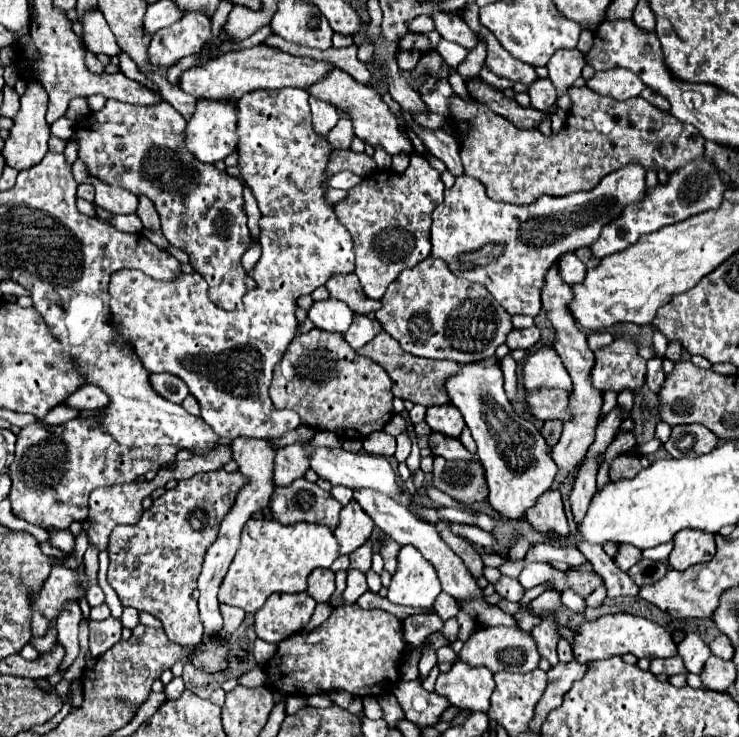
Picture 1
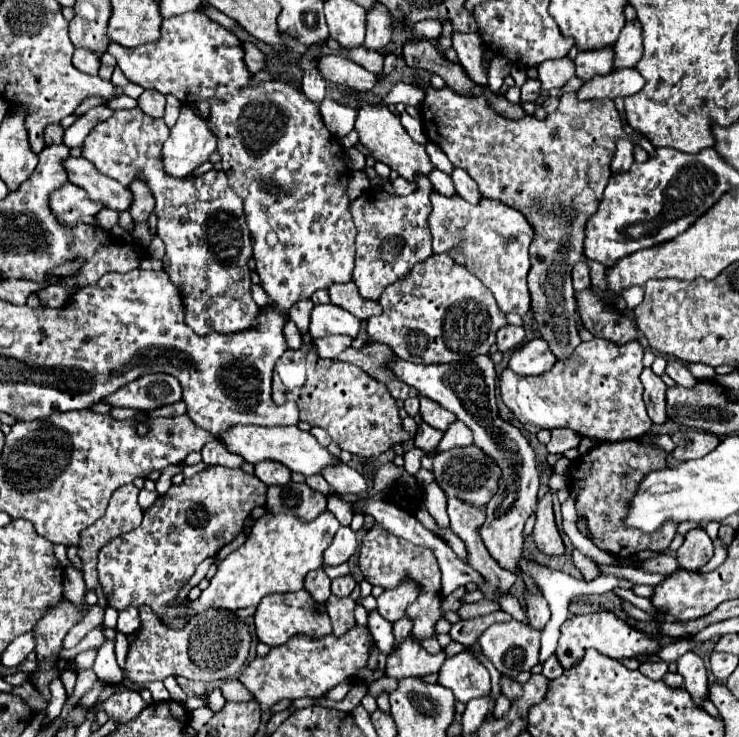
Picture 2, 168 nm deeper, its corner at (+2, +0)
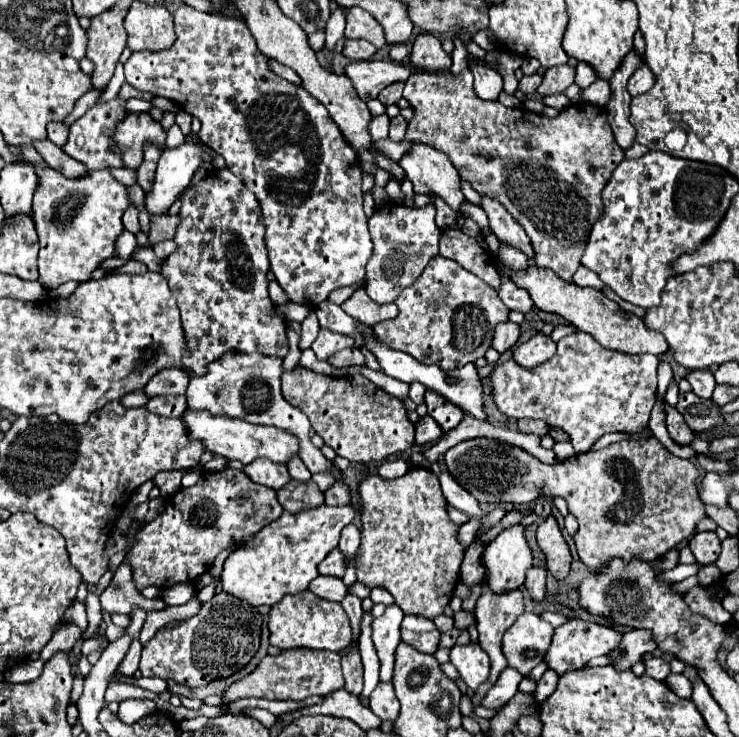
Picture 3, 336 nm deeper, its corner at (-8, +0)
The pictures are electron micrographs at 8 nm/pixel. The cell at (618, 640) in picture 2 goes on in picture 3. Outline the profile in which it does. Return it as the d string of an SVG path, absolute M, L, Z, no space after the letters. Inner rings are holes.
M568 620L564 626L554 630L552 644L548 646L548 650L544 654L544 664L550 670L554 670L558 676L562 676L564 672L584 668L588 664L588 660L592 660L596 656L608 654L610 650L616 648L616 642L620 642L620 632L616 632L614 628L584 622L584 620Z

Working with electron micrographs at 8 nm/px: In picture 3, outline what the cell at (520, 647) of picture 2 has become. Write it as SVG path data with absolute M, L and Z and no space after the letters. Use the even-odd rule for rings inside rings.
M524 612L516 624L504 634L504 656L508 666L520 670L526 676L534 666L538 666L544 658L544 650L552 642L554 628L544 622L538 614Z

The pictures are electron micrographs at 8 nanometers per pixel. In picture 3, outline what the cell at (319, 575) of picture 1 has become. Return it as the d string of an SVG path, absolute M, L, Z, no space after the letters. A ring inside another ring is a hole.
M326 576L314 578L312 586L308 586L308 590L320 598L336 600L336 602L342 602L344 596L348 594L348 588L344 586L344 582L340 578L326 578Z

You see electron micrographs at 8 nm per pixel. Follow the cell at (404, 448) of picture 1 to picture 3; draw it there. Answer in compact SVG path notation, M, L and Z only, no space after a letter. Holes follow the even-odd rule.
M390 460L390 462L384 462L384 464L378 468L378 474L380 474L382 478L388 478L388 480L400 478L400 476L404 476L406 472L408 472L408 464L406 464L404 460Z

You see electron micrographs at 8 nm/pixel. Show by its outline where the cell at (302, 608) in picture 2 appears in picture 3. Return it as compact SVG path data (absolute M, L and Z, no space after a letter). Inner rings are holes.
M310 590L282 598L282 602L274 604L270 610L268 628L270 628L270 644L280 650L310 648L310 650L340 652L352 642L348 616L344 614L340 602L328 602L324 598L316 598L316 594L312 594Z

